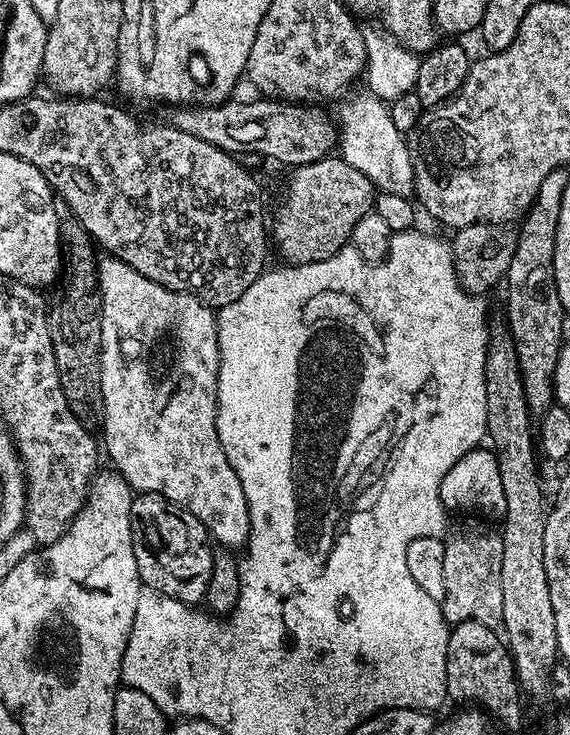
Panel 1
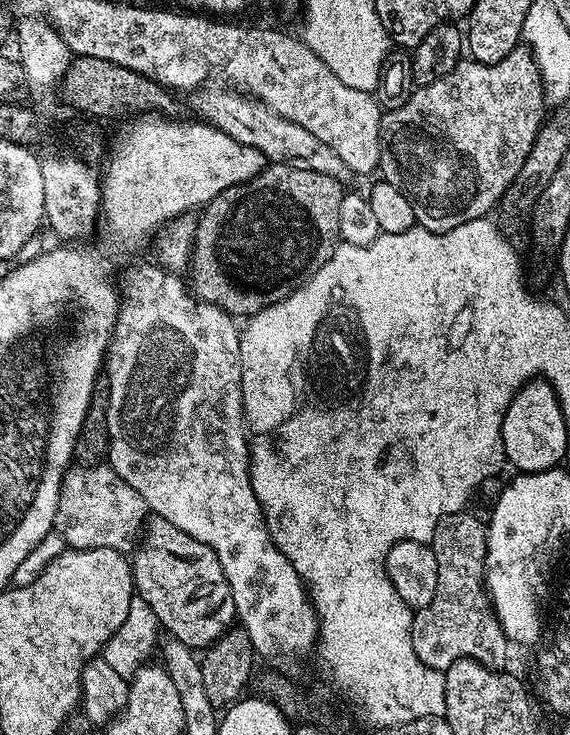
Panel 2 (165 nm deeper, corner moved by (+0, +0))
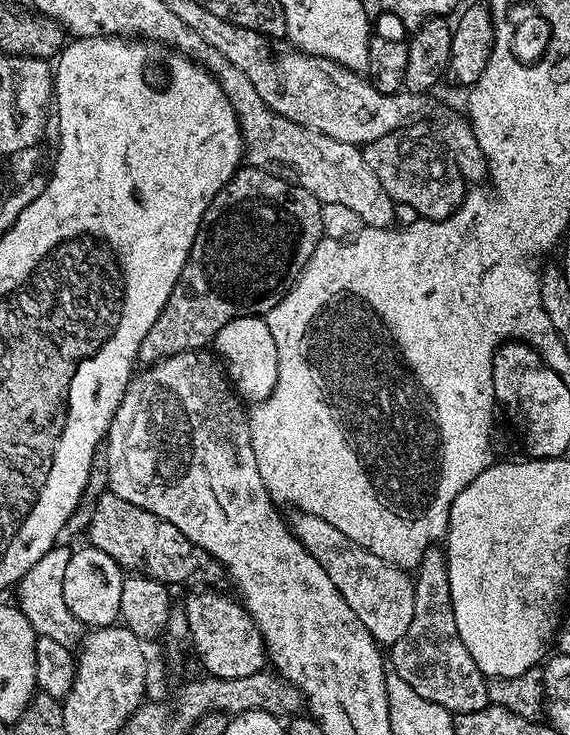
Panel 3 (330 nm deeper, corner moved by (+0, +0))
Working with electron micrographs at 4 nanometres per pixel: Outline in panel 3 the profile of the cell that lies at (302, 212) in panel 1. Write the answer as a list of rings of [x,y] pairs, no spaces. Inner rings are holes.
[[[241,166],[212,199],[186,258],[186,266],[162,314],[154,326],[150,326],[146,338],[142,338],[142,346],[136,355],[141,365],[155,364],[157,360],[165,360],[174,354],[207,349],[226,322],[243,316],[264,316],[278,306],[285,292],[296,283],[306,262],[310,262],[314,250],[325,239],[321,203],[310,190],[287,179],[284,181],[272,172],[275,171],[268,168]]]

